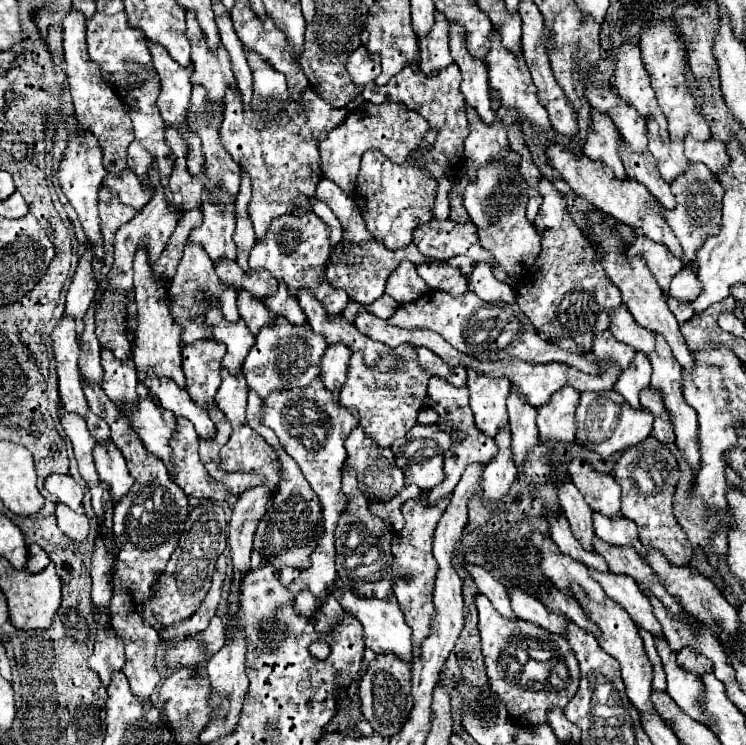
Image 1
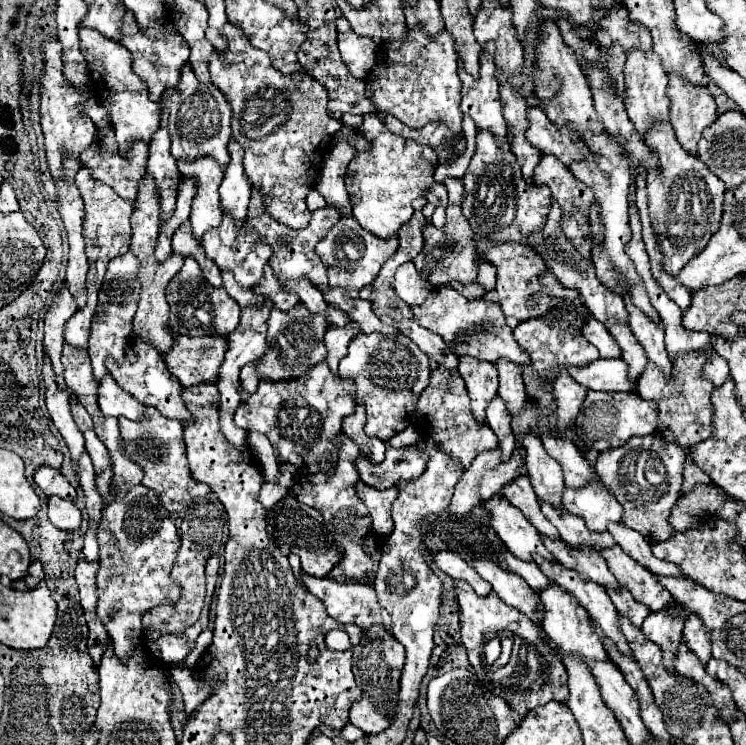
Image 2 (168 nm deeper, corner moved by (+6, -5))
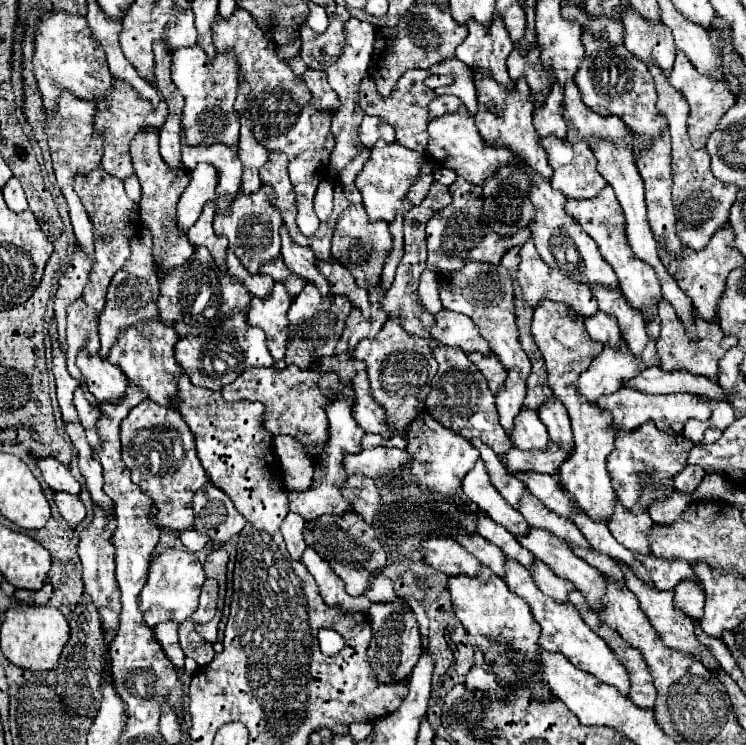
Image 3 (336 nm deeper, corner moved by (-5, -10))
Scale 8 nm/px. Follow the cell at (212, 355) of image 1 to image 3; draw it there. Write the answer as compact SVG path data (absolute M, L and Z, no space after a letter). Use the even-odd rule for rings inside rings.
M230 315L210 333L186 335L176 343L176 361L188 373L192 385L220 391L230 385L248 367L272 367L274 359L266 349L266 335L258 327L252 327L246 315Z

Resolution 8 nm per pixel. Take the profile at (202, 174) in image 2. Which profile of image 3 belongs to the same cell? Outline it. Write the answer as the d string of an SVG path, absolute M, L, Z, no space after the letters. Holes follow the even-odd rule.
M182 143L182 163L190 171L196 167L196 163L212 163L220 173L218 197L234 197L240 189L242 163L238 157L238 147L224 147L216 143L188 147L188 143Z

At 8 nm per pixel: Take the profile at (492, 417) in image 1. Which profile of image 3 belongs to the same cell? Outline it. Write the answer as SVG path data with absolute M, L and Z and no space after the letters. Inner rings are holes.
M468 353L468 359L482 371L482 375L488 379L490 391L496 395L498 389L504 385L506 381L506 371L504 365L500 363L500 359L496 359L496 355L480 355L480 353Z

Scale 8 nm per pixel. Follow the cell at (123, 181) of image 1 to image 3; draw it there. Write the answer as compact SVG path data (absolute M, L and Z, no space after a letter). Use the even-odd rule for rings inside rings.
M120 79L112 81L112 91L108 91L108 95L104 97L104 103L100 103L100 107L96 109L96 135L100 135L104 139L102 167L106 173L124 181L128 175L134 173L132 161L130 161L130 151L128 151L130 141L144 125L160 129L166 119L168 107L166 107L162 95L160 95L158 107L152 107L152 103L148 103L146 99L140 99L140 95L136 95L136 91L132 91L132 87L128 87L126 83L120 83Z

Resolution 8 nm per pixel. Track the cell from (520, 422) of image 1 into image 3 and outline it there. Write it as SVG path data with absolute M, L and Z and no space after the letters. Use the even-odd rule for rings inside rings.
M468 261L460 271L442 273L440 279L440 301L446 309L468 315L476 327L480 329L480 335L490 343L492 351L500 357L502 365L506 369L518 367L520 375L528 379L530 375L530 359L520 347L518 341L518 327L516 327L516 313L514 313L514 281L506 267L502 265L488 265L488 263L476 263Z

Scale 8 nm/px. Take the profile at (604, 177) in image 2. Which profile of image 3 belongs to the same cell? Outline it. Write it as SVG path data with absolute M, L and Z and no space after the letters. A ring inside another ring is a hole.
M574 81L564 87L562 111L564 119L568 119L568 141L588 141L590 137L622 141L628 135L624 121L616 119L616 115L604 117L588 109Z

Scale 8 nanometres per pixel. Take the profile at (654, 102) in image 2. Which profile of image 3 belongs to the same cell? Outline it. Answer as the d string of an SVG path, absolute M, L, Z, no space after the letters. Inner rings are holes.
M624 11L624 45L630 53L634 53L640 61L658 61L666 75L670 75L676 45L672 39L672 31L664 27L664 23L644 23L636 11Z

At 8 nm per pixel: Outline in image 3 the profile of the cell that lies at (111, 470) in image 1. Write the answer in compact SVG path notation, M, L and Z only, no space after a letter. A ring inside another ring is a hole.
M76 389L76 395L74 395L74 405L76 405L76 411L78 411L78 417L80 417L80 425L84 427L86 431L86 439L88 443L98 449L100 447L100 437L98 437L98 429L96 429L96 421L100 417L100 411L96 405L92 405L84 391L82 389Z

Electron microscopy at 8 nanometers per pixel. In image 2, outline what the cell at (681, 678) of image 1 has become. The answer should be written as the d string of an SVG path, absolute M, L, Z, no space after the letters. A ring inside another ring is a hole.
M651 612L641 626L641 632L661 648L663 664L671 672L673 672L673 658L677 656L677 646L681 644L683 624L685 618L669 618L667 612L655 612L655 614Z

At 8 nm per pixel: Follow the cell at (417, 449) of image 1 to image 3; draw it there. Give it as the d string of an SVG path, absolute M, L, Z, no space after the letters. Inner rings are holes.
M366 449L356 455L344 455L344 469L348 475L366 475L372 479L392 477L402 471L402 467L412 459L408 451L402 449Z

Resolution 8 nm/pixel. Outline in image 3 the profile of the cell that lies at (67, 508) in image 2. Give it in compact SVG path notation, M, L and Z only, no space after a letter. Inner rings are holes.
M60 491L60 493L56 493L54 503L56 503L60 515L72 525L80 523L86 517L86 507L78 495L66 495L64 491Z

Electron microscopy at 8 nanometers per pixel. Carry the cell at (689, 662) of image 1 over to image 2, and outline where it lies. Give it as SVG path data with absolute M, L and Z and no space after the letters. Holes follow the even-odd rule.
M691 616L691 618L685 622L683 638L685 638L687 648L689 648L693 654L697 654L697 658L699 658L703 664L711 660L709 634L707 634L705 626L701 624L701 620L699 620L697 616Z

